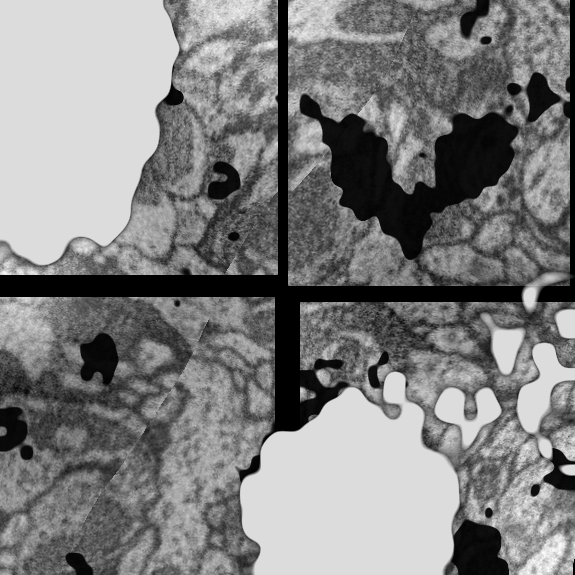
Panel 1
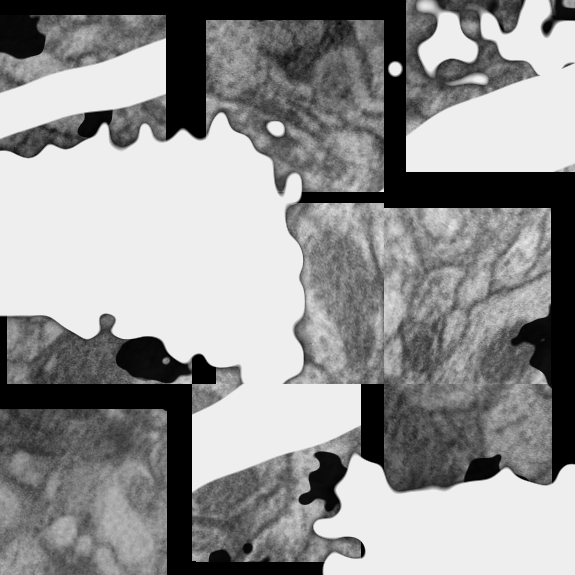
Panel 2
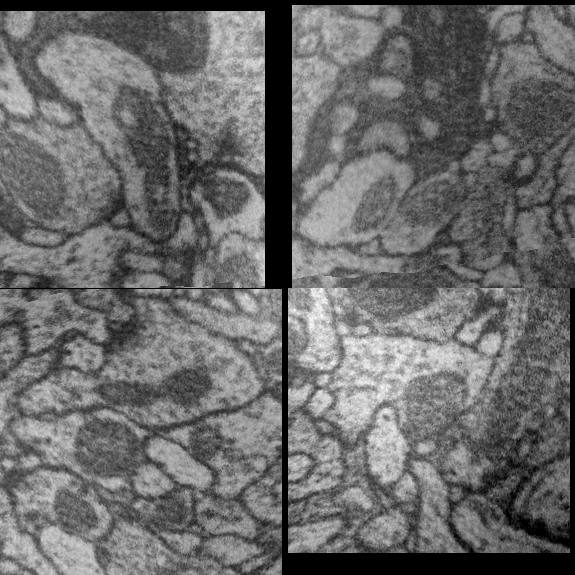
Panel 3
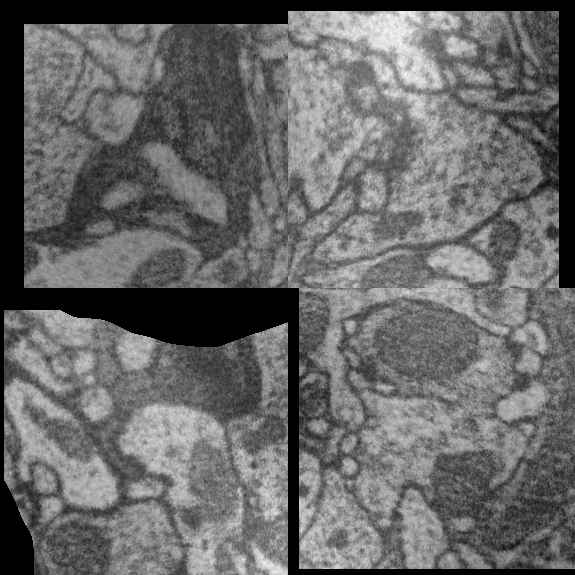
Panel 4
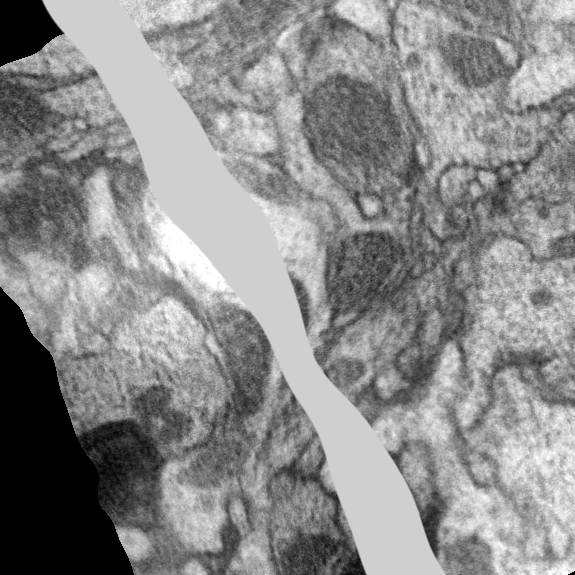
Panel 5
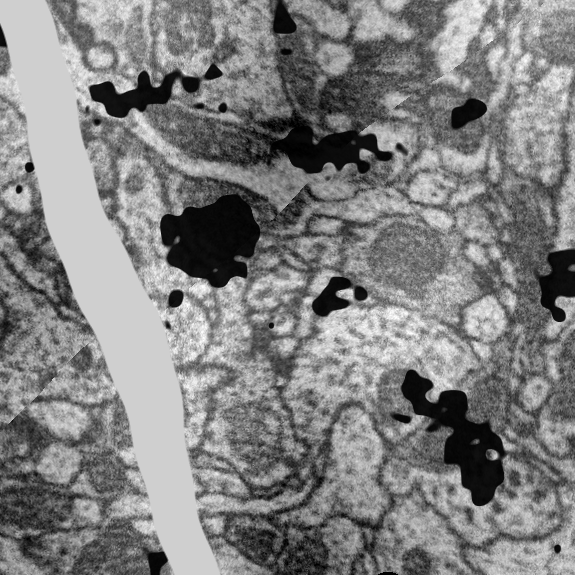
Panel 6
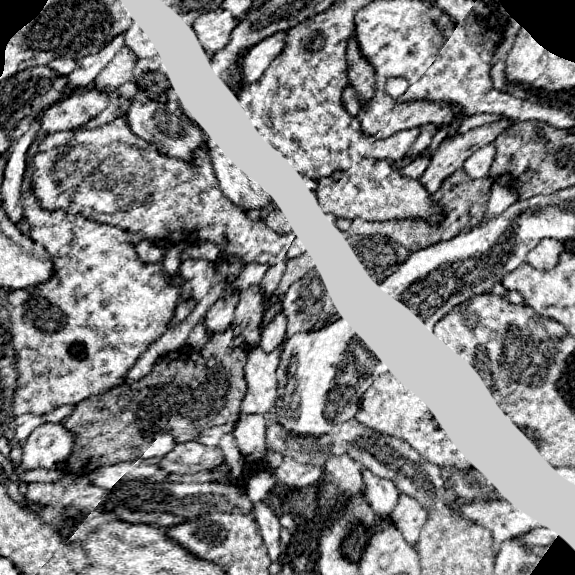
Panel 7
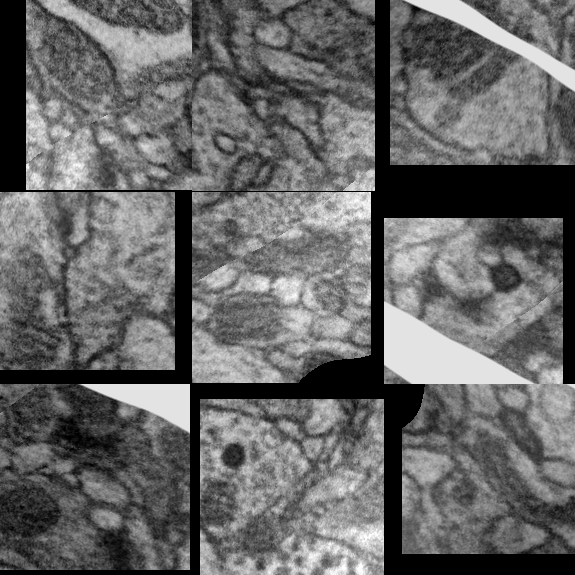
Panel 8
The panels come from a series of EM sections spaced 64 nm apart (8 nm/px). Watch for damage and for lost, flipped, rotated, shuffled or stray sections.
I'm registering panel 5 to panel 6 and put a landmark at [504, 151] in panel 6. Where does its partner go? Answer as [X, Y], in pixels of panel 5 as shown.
[185, 87]

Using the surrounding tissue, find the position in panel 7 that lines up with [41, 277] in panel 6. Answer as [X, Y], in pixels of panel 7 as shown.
[399, 144]

